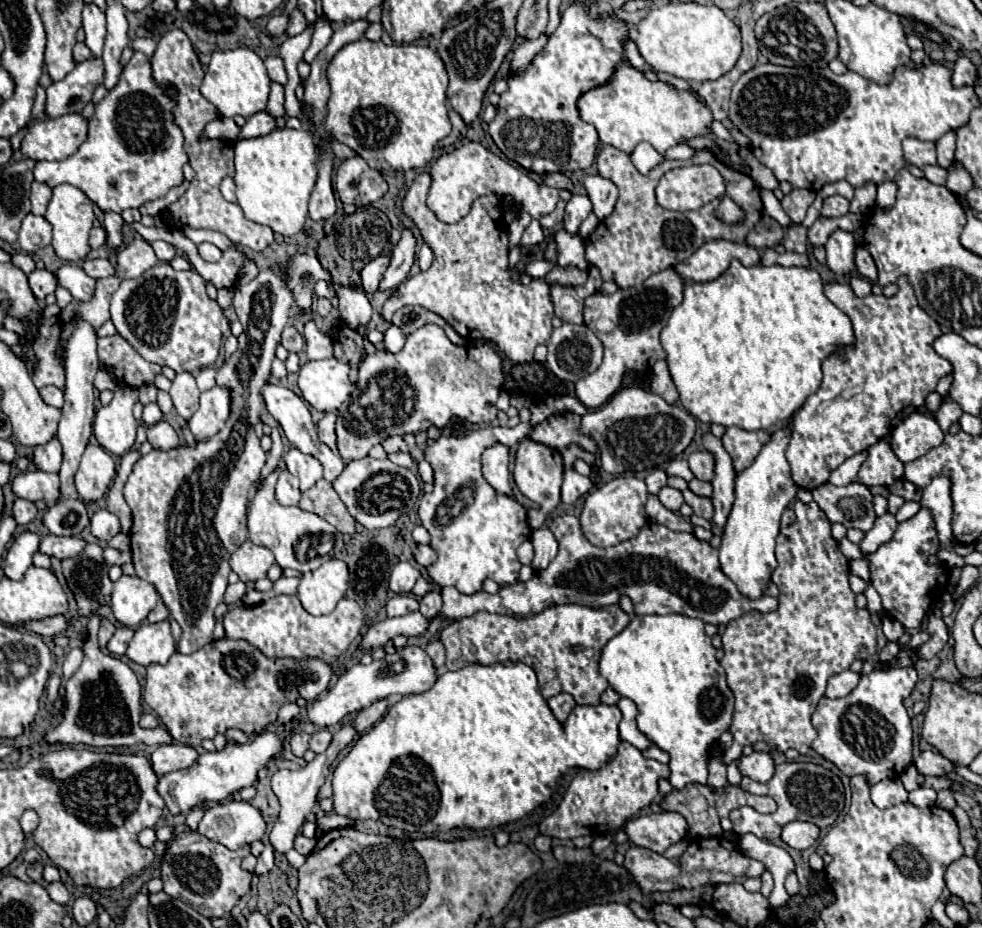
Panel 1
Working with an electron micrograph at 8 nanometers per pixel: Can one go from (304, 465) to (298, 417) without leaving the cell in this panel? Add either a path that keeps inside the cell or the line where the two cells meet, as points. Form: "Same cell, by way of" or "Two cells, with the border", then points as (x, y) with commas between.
Two cells, with the border (289, 446), (298, 448), (301, 452), (303, 452), (303, 454), (314, 456), (317, 460), (319, 460), (319, 462), (323, 465), (324, 468), (324, 479)

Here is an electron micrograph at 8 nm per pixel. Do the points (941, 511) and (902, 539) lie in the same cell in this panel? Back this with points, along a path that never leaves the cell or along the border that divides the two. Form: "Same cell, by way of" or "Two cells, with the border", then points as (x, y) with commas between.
Two cells, with the border (922, 507), (926, 508), (927, 510), (929, 510), (929, 512), (931, 512), (931, 516), (935, 521), (935, 530), (937, 531), (937, 536), (942, 547)

